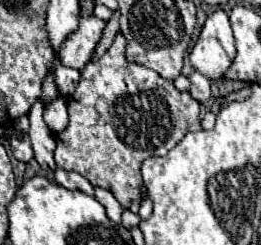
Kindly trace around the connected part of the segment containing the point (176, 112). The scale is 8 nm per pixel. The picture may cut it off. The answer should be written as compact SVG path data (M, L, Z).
M122 33L116 35L114 45L104 53L102 59L90 61L86 69L82 71L82 79L74 91L74 95L68 99L68 115L70 123L68 127L56 135L56 167L66 171L76 171L82 177L86 177L94 187L108 189L114 193L118 203L128 209L132 201L142 203L142 175L140 165L144 159L152 155L166 155L188 131L200 131L200 103L190 97L188 91L178 91L172 81L166 81L154 73L154 69L148 69L138 63L126 61L126 39Z

